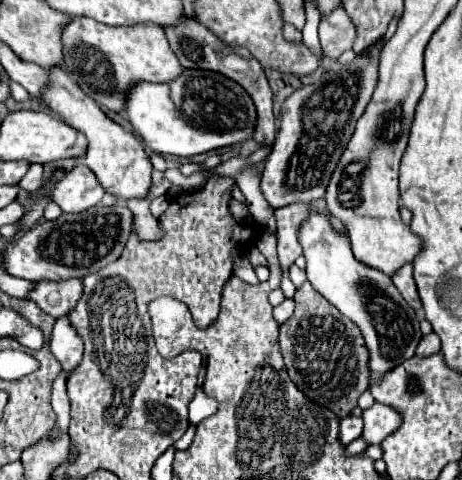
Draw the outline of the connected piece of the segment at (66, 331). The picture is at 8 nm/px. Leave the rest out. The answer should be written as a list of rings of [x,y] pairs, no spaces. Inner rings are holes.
[[[57,318],[53,336],[51,336],[51,352],[61,362],[65,378],[73,374],[83,356],[83,340],[77,336],[77,330],[67,318]]]

